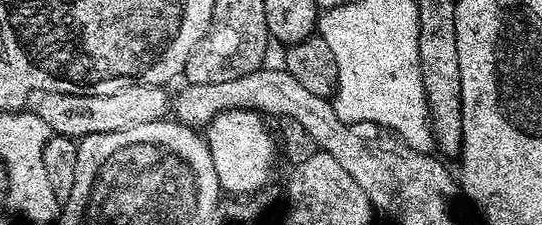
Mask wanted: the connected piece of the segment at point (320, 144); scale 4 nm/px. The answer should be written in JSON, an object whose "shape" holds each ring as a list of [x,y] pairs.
{"shape":[[[264,68],[241,80],[228,80],[225,84],[187,84],[184,90],[174,95],[173,114],[183,125],[192,128],[206,128],[210,122],[226,110],[246,109],[258,111],[263,116],[276,114],[276,119],[292,118],[305,127],[305,132],[313,136],[316,147],[329,153],[333,159],[347,166],[347,130],[345,122],[340,120],[334,105],[328,99],[310,93],[300,85],[296,77],[284,68],[270,70]]]}

